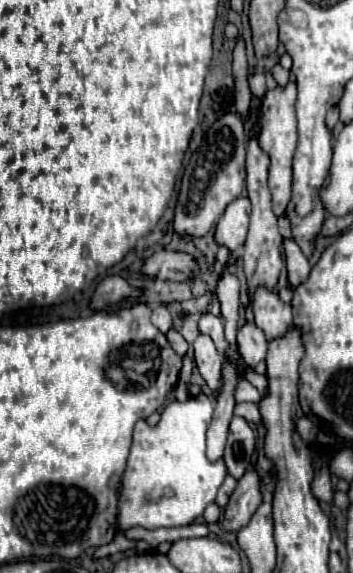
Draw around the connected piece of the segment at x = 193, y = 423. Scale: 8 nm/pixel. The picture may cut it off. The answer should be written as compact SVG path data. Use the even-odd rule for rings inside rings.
M205 395L189 397L187 401L173 401L165 407L161 413L161 421L157 427L149 427L145 421L139 421L135 425L133 433L133 445L131 455L127 459L127 469L123 475L123 491L119 499L119 527L121 531L143 527L143 529L159 529L159 527L181 527L189 525L195 519L199 519L209 503L215 501L215 495L227 475L227 469L223 461L209 463L205 457L205 433L209 429L211 417L213 417L215 403ZM171 489L173 495L165 495L165 491Z

